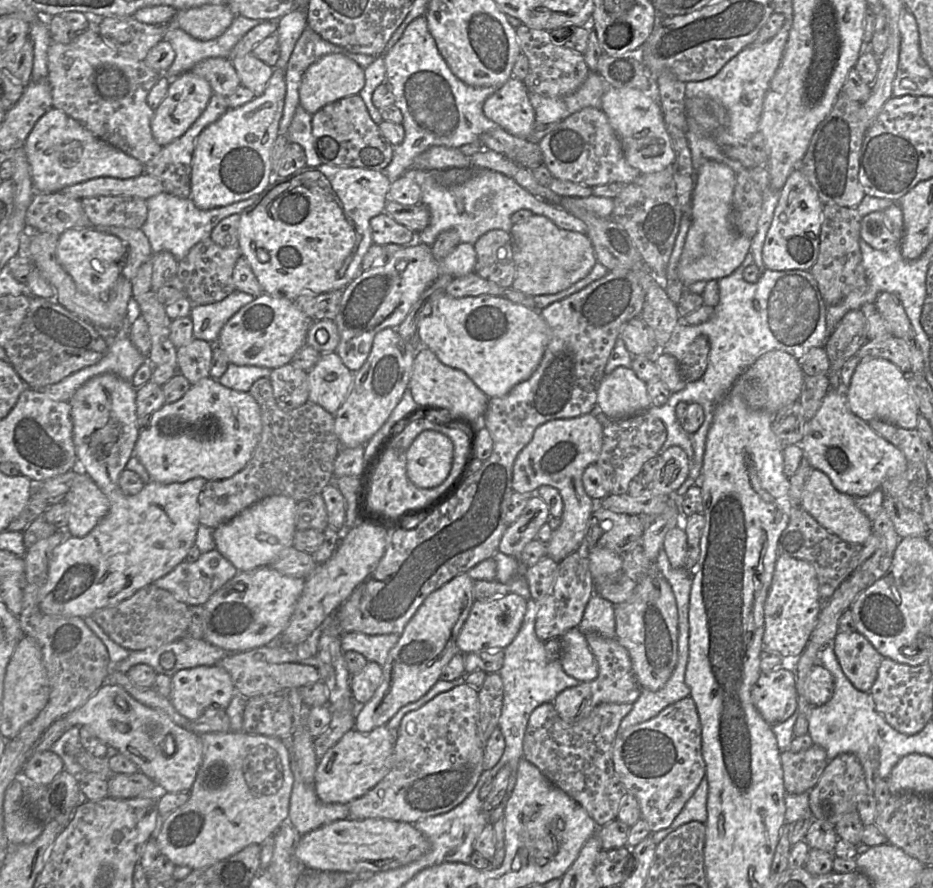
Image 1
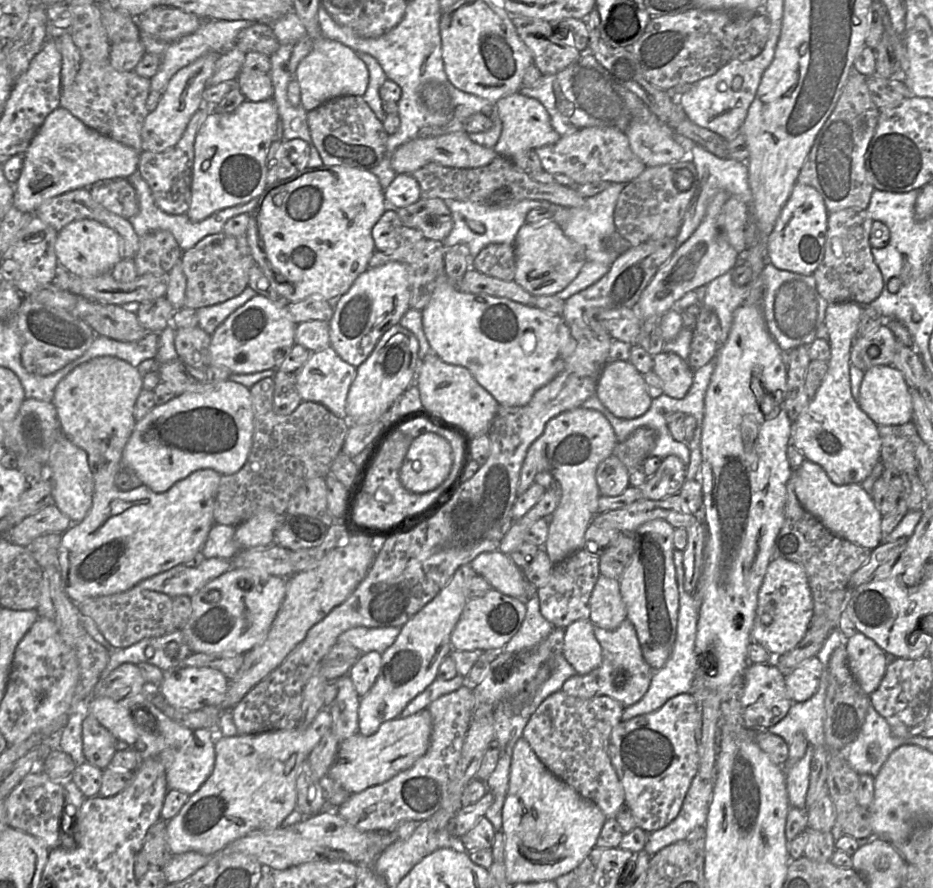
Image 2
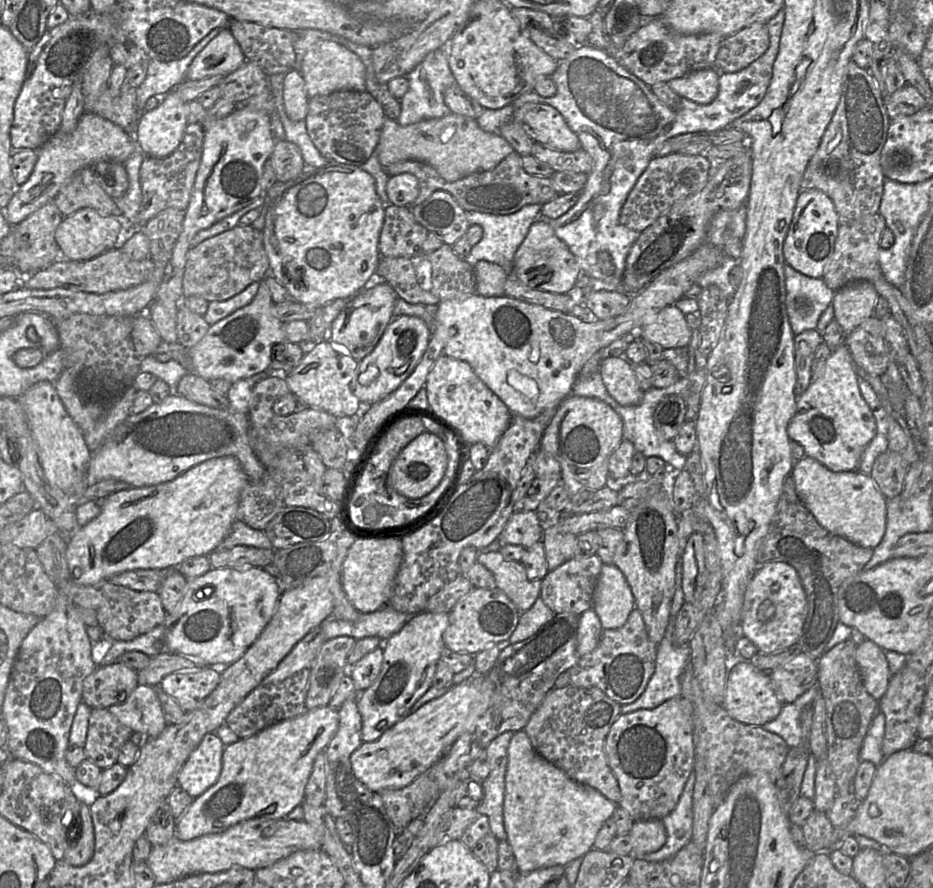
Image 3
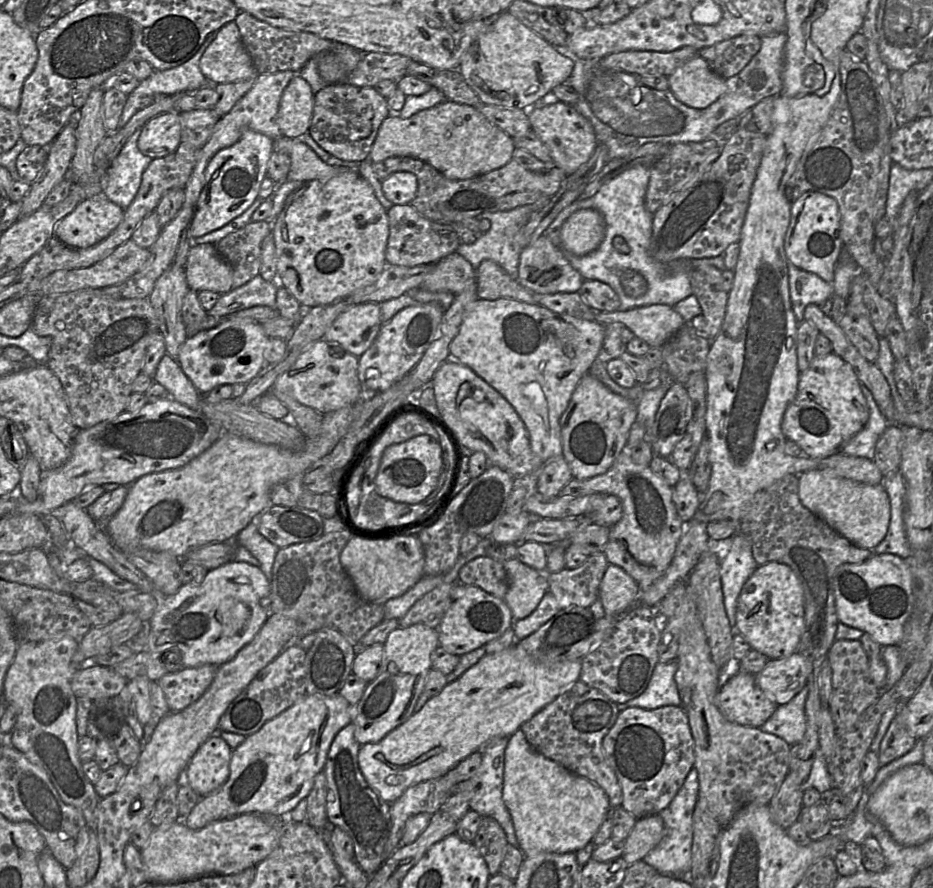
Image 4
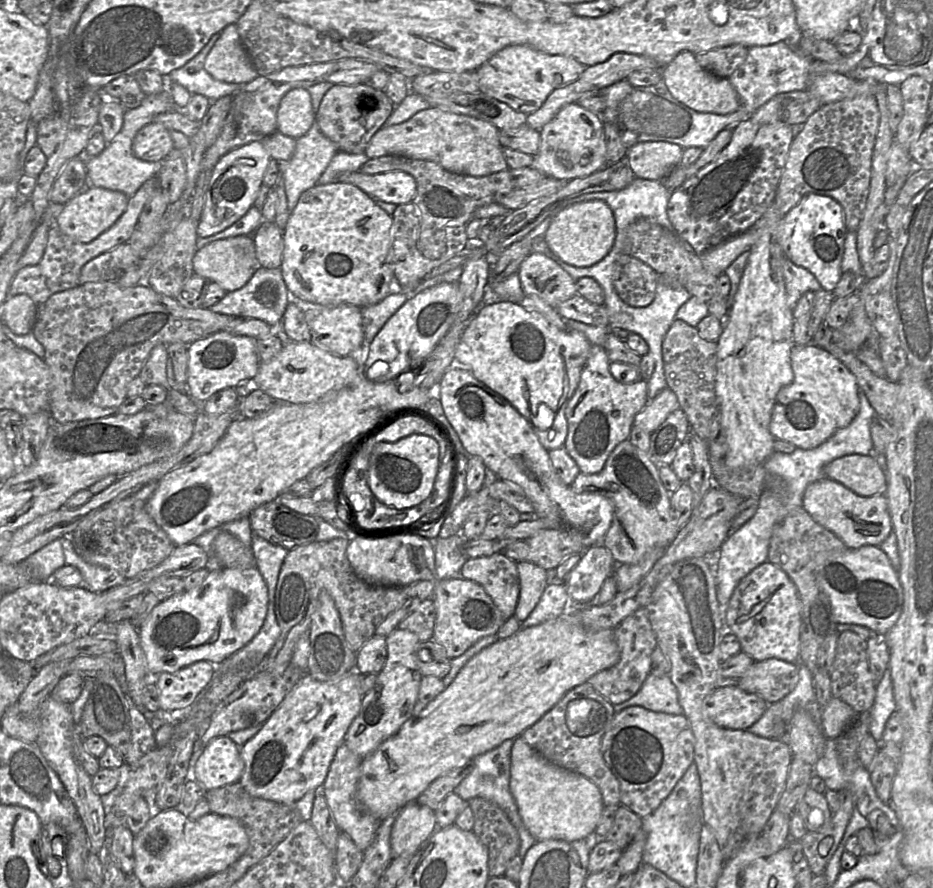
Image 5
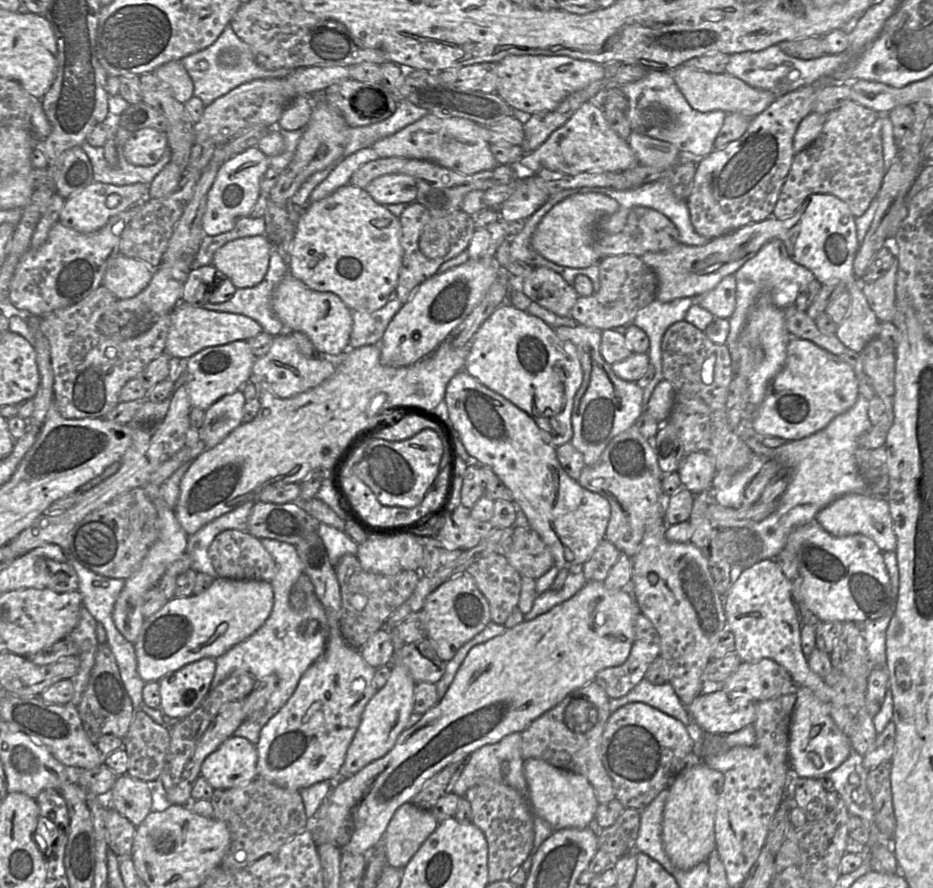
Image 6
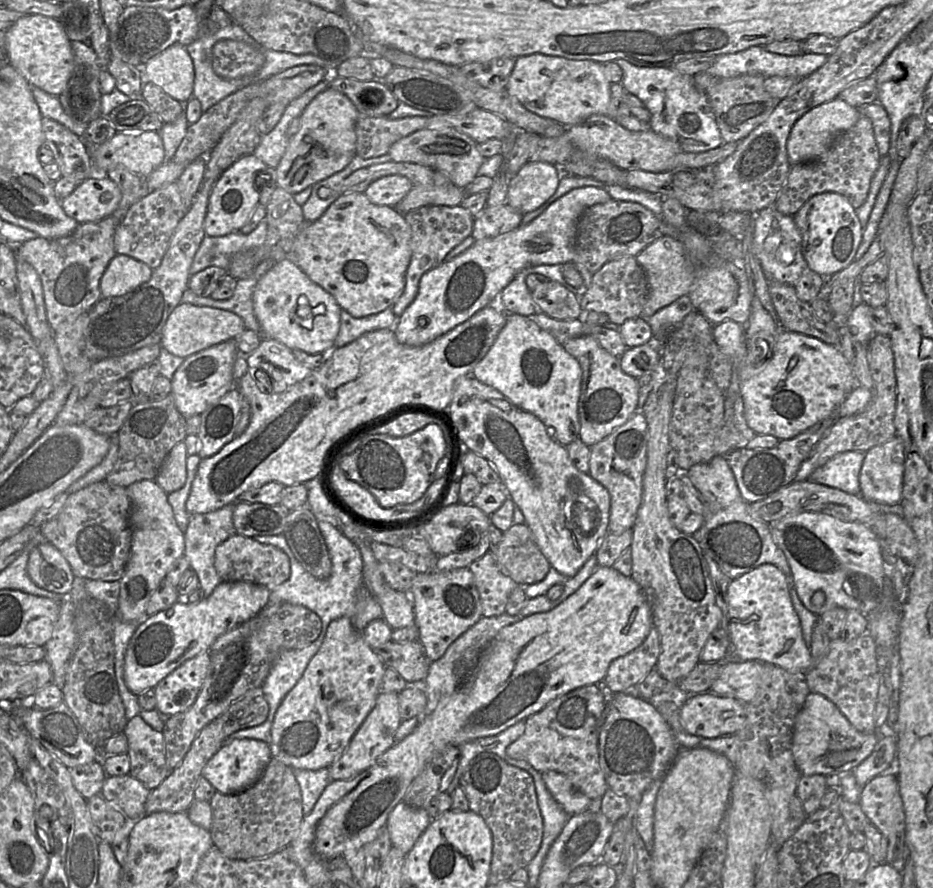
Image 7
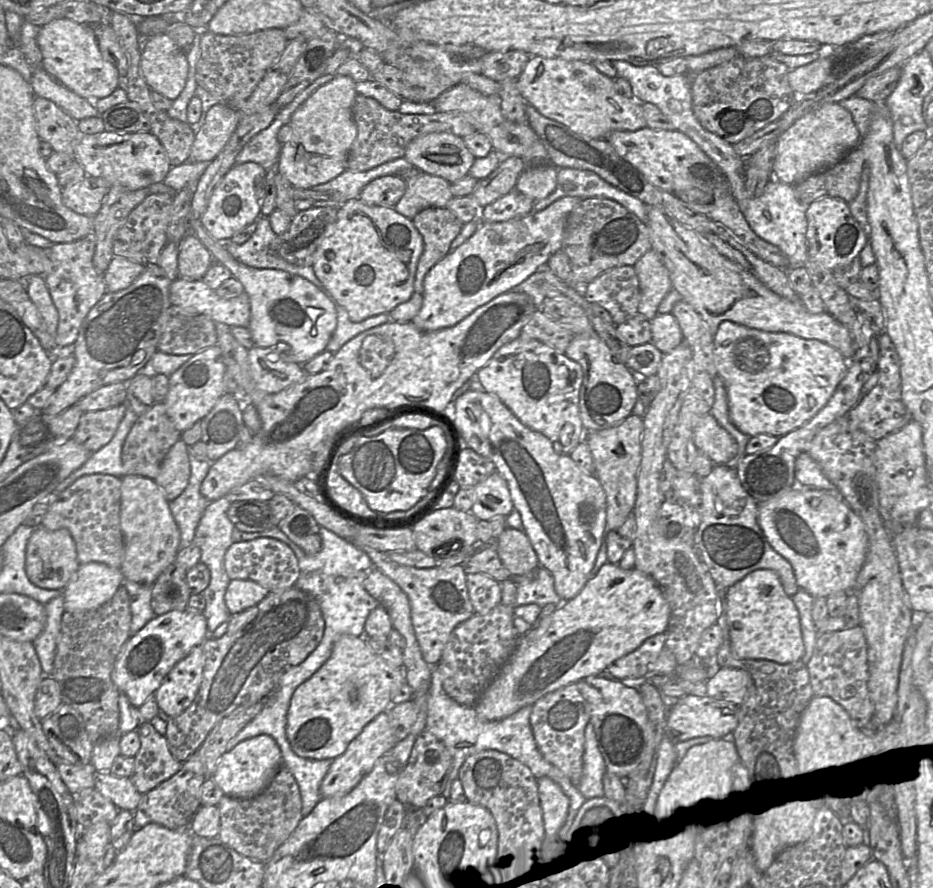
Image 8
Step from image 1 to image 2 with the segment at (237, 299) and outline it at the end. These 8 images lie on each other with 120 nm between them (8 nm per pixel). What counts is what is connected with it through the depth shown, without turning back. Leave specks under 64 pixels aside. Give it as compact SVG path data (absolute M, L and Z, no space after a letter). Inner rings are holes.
M247 286L242 293L223 303L196 309L198 326L212 336L217 327L230 314L256 295L257 293L252 288Z

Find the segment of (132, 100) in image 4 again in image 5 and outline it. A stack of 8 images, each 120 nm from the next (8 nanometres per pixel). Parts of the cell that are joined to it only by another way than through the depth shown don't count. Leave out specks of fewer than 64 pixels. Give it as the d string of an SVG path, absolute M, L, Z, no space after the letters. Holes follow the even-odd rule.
M220 33L214 34L203 49L189 60L184 66L172 71L166 77L166 81L185 87L192 95L200 94L211 102L223 96L233 96L245 84L226 83L214 79L204 68L207 55L220 37Z

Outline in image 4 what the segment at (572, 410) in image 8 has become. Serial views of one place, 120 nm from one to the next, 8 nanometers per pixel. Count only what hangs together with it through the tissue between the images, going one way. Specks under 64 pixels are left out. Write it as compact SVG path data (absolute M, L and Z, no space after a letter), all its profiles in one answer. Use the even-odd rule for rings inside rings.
M500 298L476 299L468 305L459 333L449 346L450 357L472 369L516 410L529 433L530 446L543 462L563 455L560 418L581 378L602 348L606 325L552 312L538 304Z

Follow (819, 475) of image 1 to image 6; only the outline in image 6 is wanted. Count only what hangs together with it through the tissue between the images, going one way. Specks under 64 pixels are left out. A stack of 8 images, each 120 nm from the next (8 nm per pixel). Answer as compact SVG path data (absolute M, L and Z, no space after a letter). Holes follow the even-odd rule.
M857 493L846 494L819 511L815 519L833 536L842 537L862 534L871 538L882 552L896 552L897 538L893 529L889 503L885 496Z

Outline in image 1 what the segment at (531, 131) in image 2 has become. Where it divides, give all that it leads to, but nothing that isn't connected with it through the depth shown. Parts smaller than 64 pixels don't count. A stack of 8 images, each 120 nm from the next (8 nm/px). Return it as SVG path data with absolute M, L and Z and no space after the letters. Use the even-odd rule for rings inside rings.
M511 77L483 104L483 113L510 134L526 139L532 131L535 112L523 81Z

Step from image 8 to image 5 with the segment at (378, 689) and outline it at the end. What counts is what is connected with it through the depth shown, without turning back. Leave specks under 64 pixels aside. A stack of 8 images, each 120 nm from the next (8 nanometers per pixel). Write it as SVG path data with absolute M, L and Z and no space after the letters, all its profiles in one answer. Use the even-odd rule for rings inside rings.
M356 670L326 682L304 672L258 733L240 748L244 762L240 784L254 797L284 804L296 803L308 791L322 789L337 749L345 742L346 733L360 712L362 698L359 673Z

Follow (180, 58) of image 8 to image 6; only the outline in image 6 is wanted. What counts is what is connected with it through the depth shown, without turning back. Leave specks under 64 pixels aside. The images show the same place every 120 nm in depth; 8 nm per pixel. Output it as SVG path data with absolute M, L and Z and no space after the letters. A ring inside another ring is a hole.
M180 60L165 63L153 73L167 86L177 101L185 104L194 95L193 81Z

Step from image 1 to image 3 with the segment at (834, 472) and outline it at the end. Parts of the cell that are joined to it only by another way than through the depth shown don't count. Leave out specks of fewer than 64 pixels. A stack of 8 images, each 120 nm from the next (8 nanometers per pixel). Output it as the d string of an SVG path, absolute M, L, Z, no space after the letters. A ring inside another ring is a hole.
M857 281L835 292L831 305L834 319L845 334L852 332L870 316L878 298L874 285L869 281ZM845 343L837 346L826 361L821 375L798 396L794 416L788 425L788 436L801 444L805 455L834 472L858 470L862 453L876 434L876 420L863 398L857 369Z

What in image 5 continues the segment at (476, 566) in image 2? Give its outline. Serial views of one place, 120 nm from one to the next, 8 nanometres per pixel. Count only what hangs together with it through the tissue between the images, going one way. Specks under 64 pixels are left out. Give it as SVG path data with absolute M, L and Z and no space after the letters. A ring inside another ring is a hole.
M519 561L516 565L520 589L513 616L522 622L535 608L548 585L547 571L529 561Z

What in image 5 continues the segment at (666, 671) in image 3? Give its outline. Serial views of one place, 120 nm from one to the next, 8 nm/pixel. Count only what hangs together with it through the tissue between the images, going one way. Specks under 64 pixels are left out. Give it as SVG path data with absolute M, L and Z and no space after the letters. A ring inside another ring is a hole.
M649 674L640 690L630 699L614 705L615 712L629 706L642 706L647 710L672 715L683 714L679 704L678 692L669 675Z

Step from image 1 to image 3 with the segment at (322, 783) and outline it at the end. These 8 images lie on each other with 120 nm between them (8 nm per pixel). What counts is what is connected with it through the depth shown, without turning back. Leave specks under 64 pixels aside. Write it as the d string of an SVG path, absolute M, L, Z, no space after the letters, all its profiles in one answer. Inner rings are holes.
M473 674L461 683L453 684L445 694L398 721L378 740L363 742L350 757L355 776L373 792L409 785L438 762L460 734L485 713L493 692L494 684L486 675Z

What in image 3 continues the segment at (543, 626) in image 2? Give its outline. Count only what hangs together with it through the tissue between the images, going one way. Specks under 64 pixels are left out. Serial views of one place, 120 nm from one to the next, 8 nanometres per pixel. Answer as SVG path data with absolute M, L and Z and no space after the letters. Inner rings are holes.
M538 596L531 608L521 612L515 630L503 645L515 644L529 638L541 626L550 621L554 615L555 613Z

